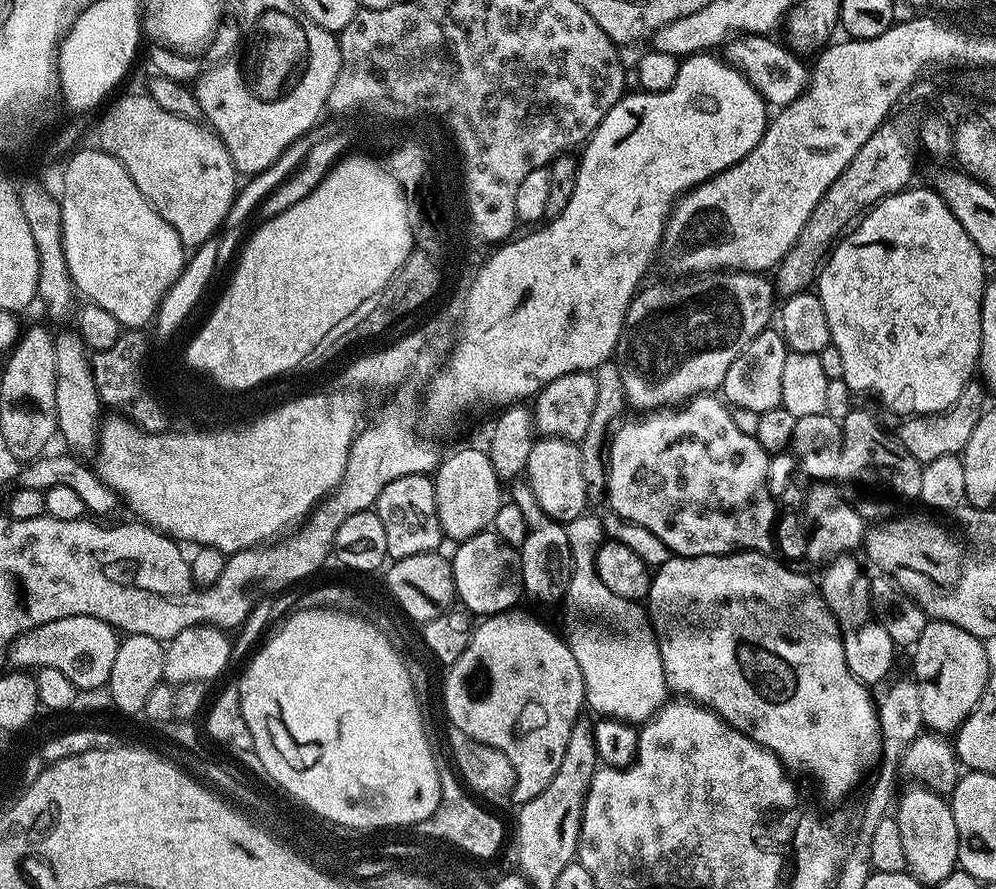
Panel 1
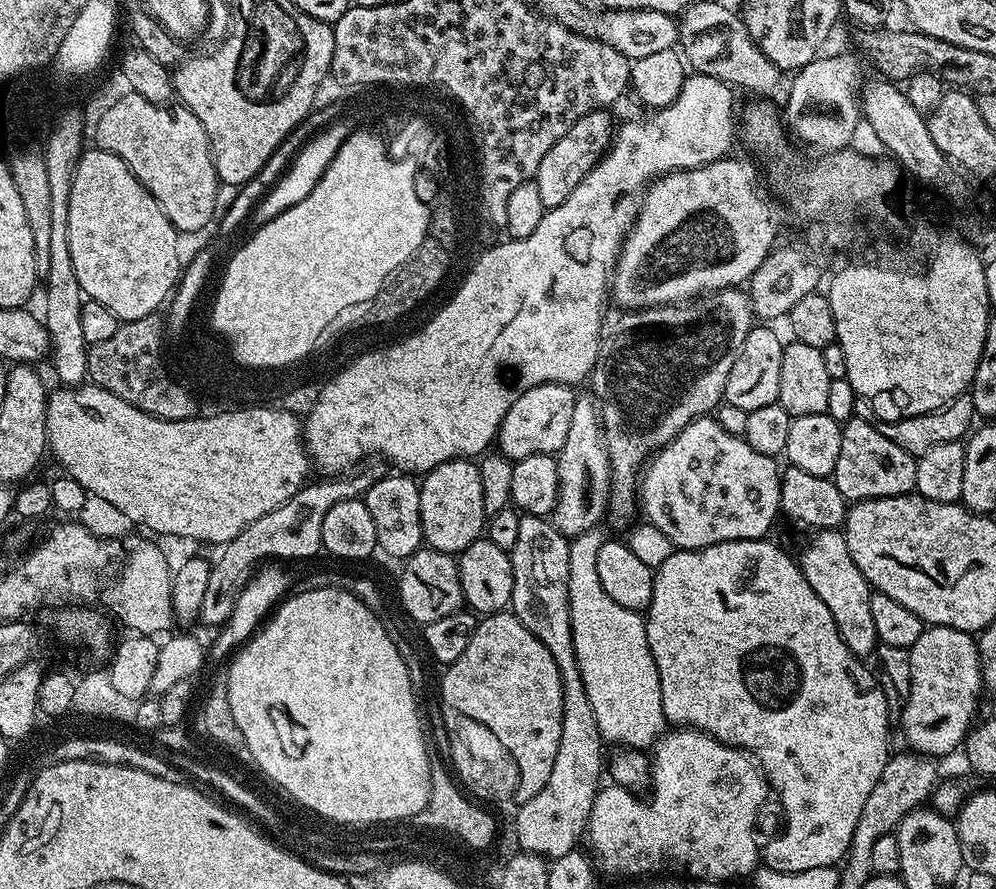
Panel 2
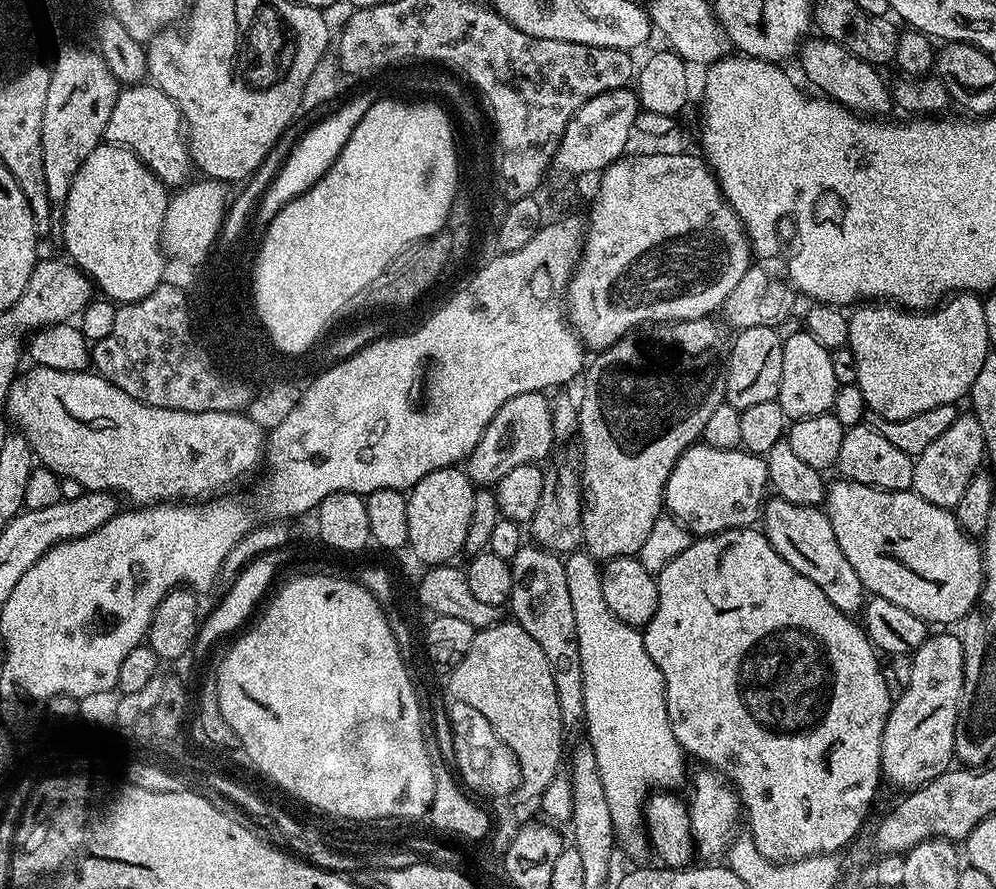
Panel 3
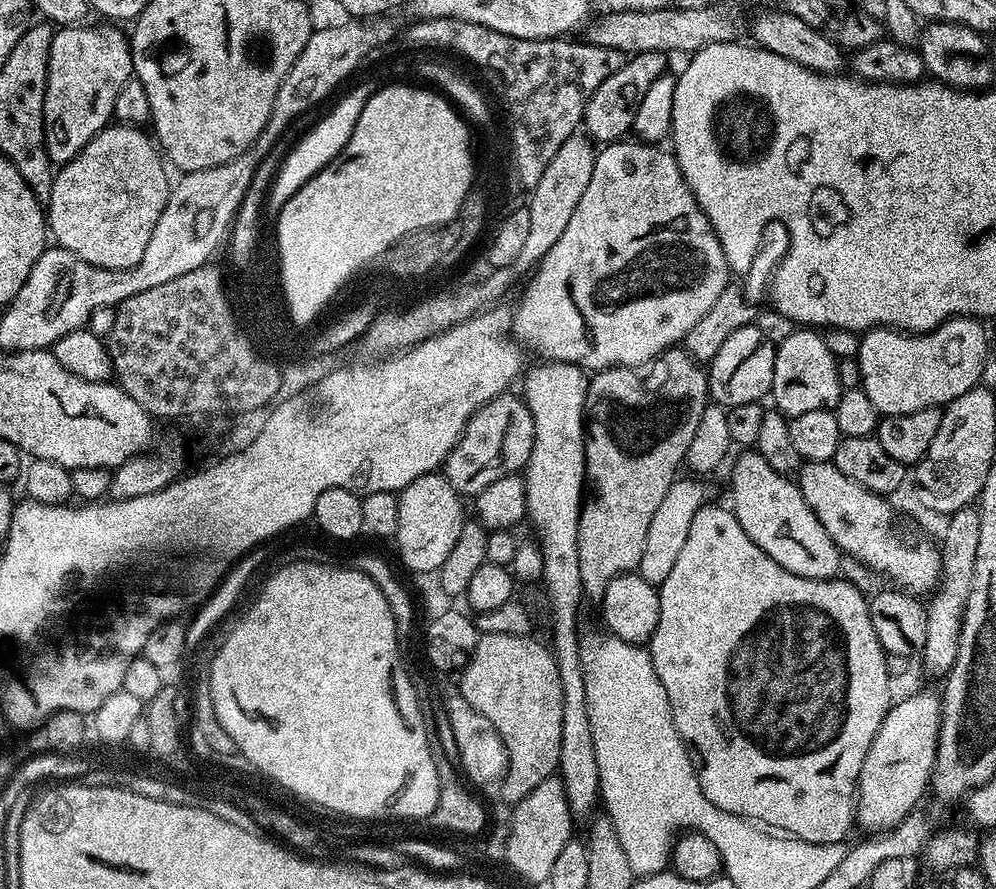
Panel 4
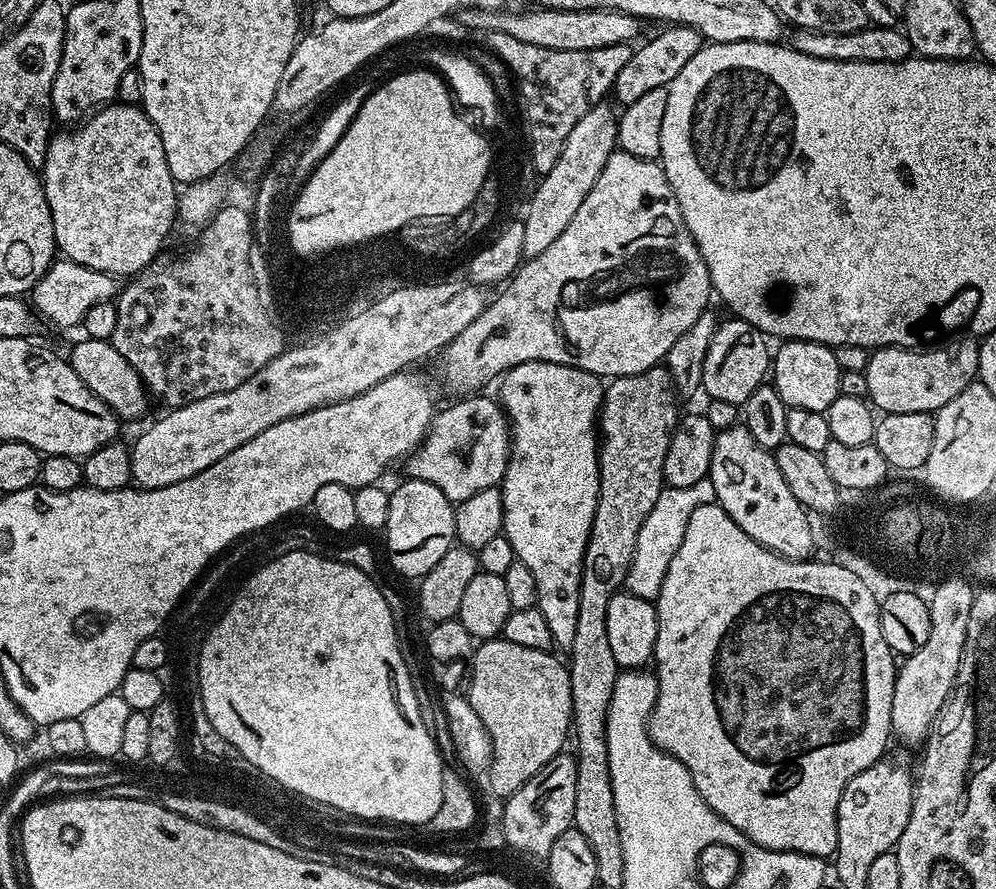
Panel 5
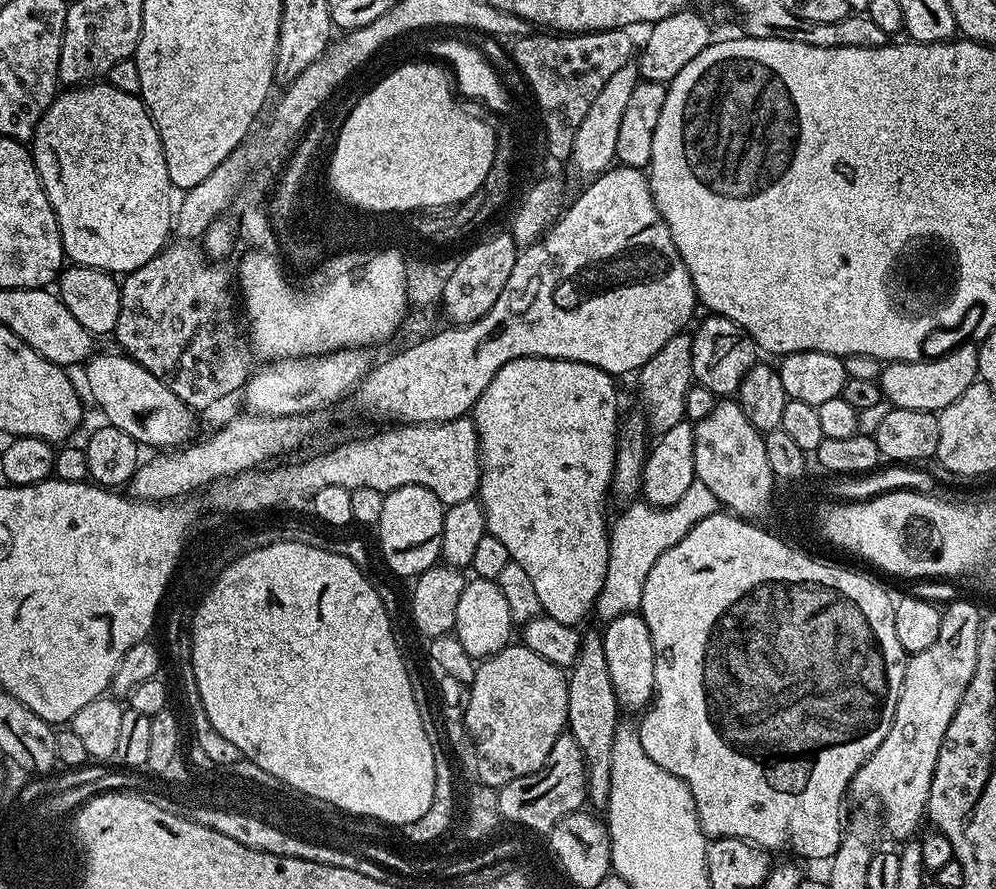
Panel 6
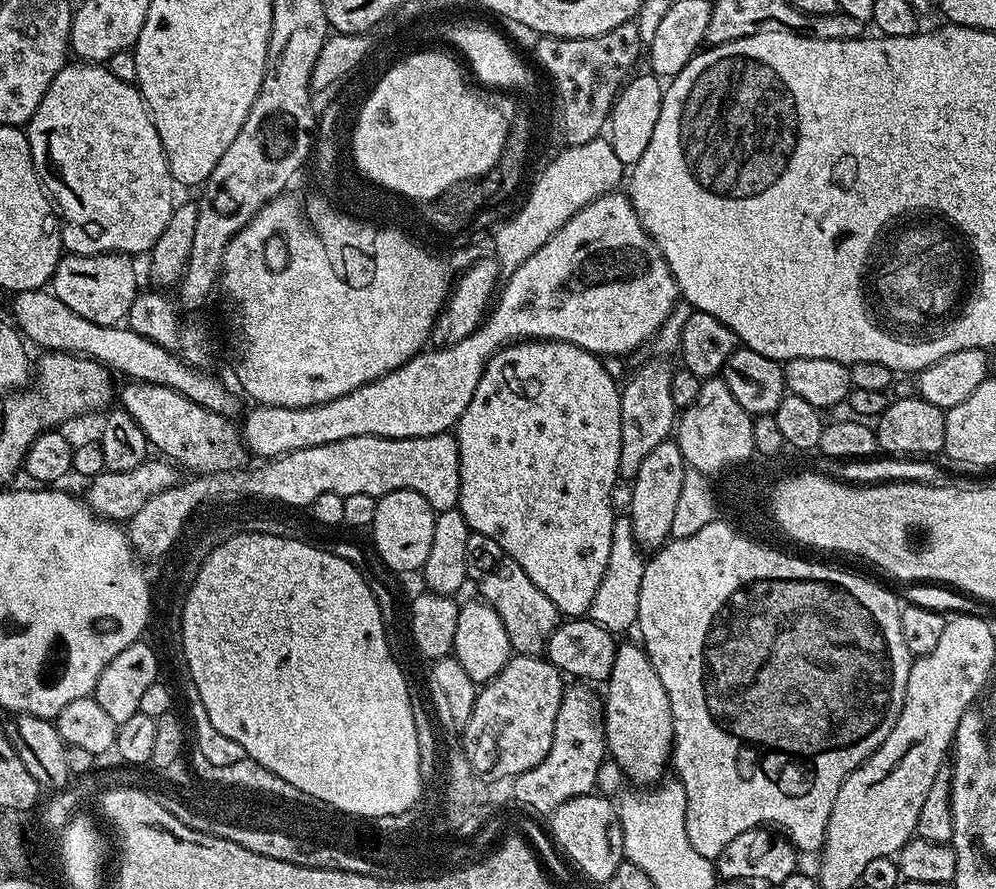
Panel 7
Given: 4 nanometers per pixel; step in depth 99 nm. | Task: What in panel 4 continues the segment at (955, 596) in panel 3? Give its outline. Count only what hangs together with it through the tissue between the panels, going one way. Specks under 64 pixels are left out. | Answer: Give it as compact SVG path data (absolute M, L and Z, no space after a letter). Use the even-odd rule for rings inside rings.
M832 461L804 462L800 465L798 483L806 506L814 510L818 522L845 557L853 556L868 568L881 572L909 594L929 593L940 583L940 548L928 540L915 540L900 528L889 501L876 492L858 486L854 478L846 478Z

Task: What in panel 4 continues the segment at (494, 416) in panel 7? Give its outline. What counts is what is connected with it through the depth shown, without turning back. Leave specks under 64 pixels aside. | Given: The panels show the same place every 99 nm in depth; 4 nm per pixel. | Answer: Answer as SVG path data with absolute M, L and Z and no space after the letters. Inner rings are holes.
M561 360L540 362L537 368L529 367L524 380L522 399L534 418L534 446L527 464L522 469L526 486L526 520L536 531L540 545L544 574L542 585L548 591L548 604L552 607L552 640L550 647L556 657L558 674L562 678L562 750L558 750L558 775L564 783L568 805L577 821L587 821L597 811L600 800L598 778L598 754L594 754L594 734L590 730L590 714L586 706L584 667L580 657L581 633L576 632L576 619L580 616L582 574L578 574L578 522L580 510L586 499L584 474L584 403L588 393L589 373L579 364L567 364Z

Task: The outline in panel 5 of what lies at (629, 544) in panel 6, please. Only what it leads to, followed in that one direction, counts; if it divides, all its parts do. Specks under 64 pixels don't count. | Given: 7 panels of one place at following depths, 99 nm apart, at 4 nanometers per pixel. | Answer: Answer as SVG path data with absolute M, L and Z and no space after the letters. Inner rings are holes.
M710 481L694 482L694 486L665 487L658 494L658 502L654 502L654 510L646 514L646 522L642 522L642 530L638 530L638 542L634 542L634 558L630 562L630 570L624 579L624 588L638 598L655 601L662 590L662 578L666 578L666 570L670 566L670 558L678 554L678 546L682 546L682 538L686 538L686 526L690 522L690 514L698 510L698 506L716 503L714 486Z

